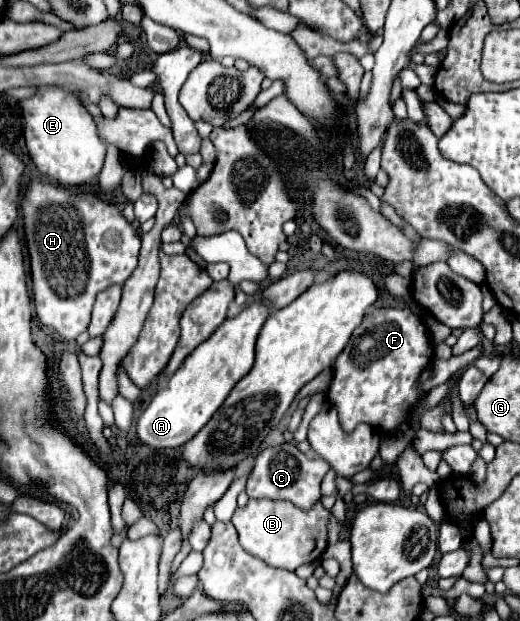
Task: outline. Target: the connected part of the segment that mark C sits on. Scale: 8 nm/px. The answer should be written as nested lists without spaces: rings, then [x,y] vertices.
[[[285,442],[275,448],[265,448],[259,452],[255,468],[247,480],[247,496],[249,498],[267,498],[267,500],[285,500],[297,506],[299,510],[311,510],[321,498],[321,480],[329,472],[329,464],[319,458],[309,460],[305,454],[297,450],[295,444]]]

